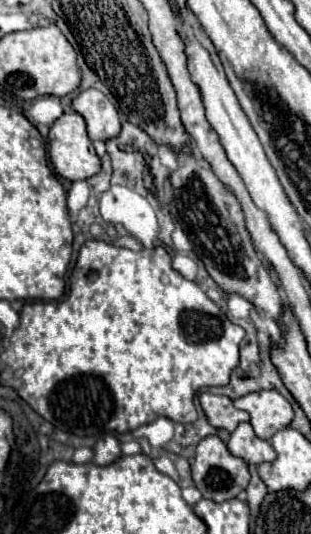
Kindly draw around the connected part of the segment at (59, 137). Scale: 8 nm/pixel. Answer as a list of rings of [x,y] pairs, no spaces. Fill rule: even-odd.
[[[62,114],[50,126],[50,162],[66,180],[88,180],[100,172],[100,158],[86,134],[86,122],[80,114]]]

